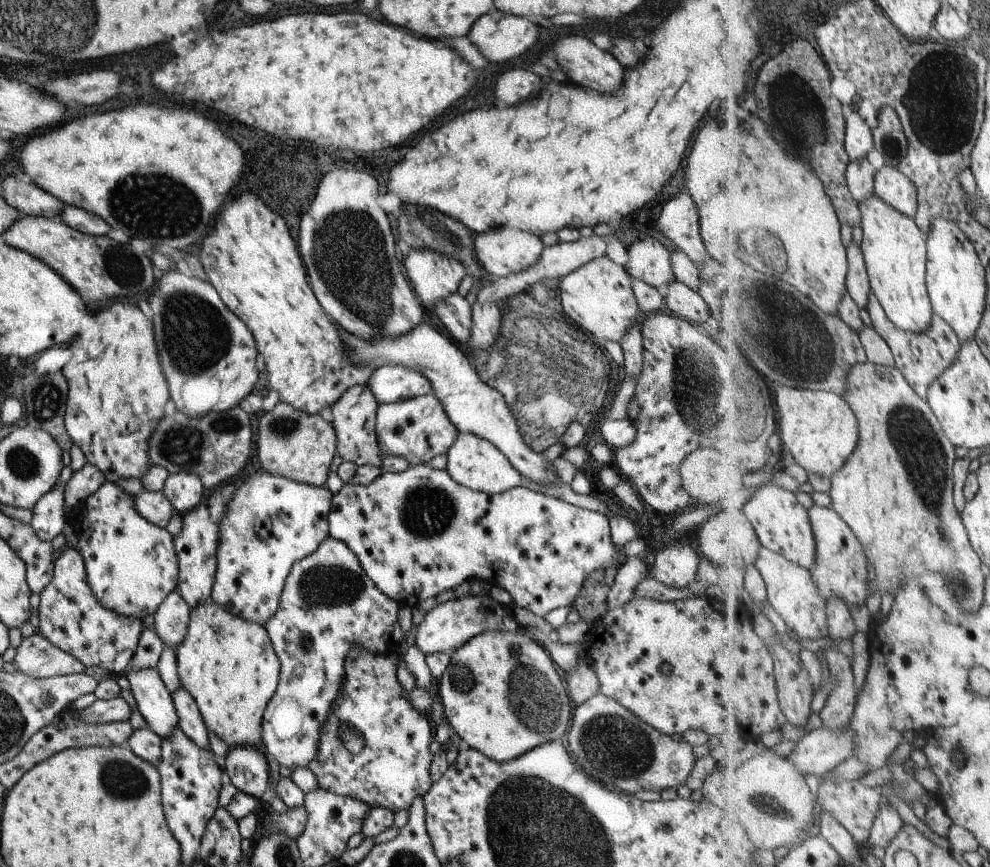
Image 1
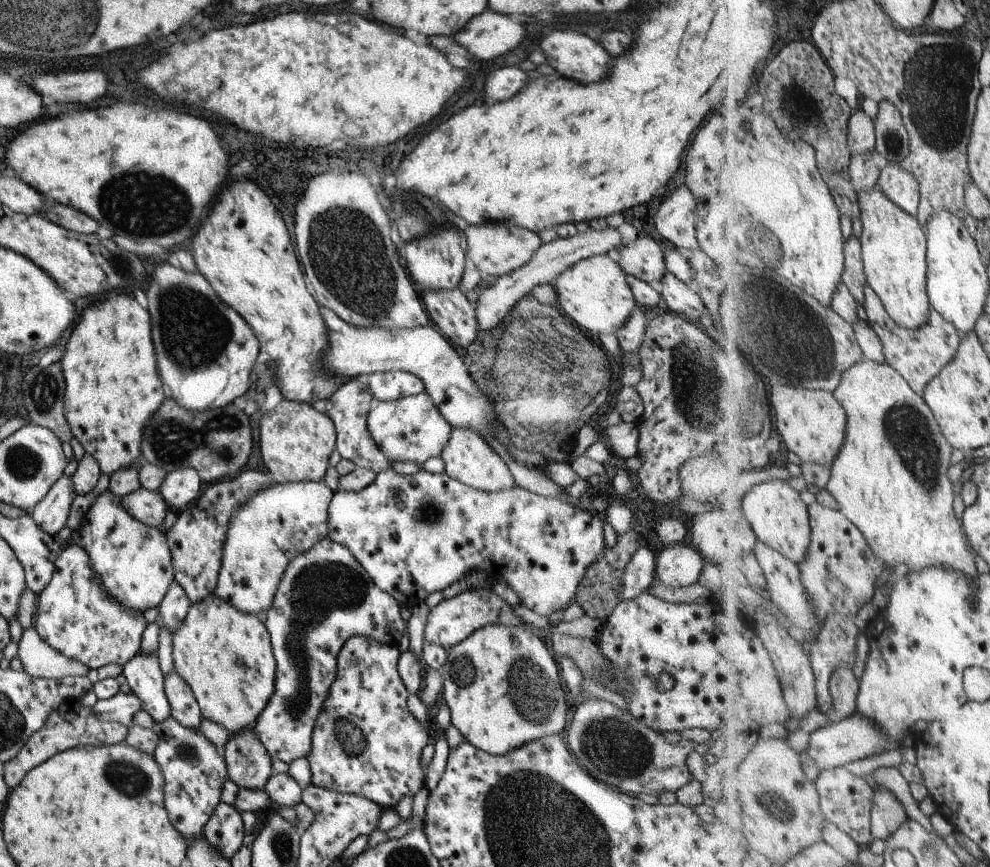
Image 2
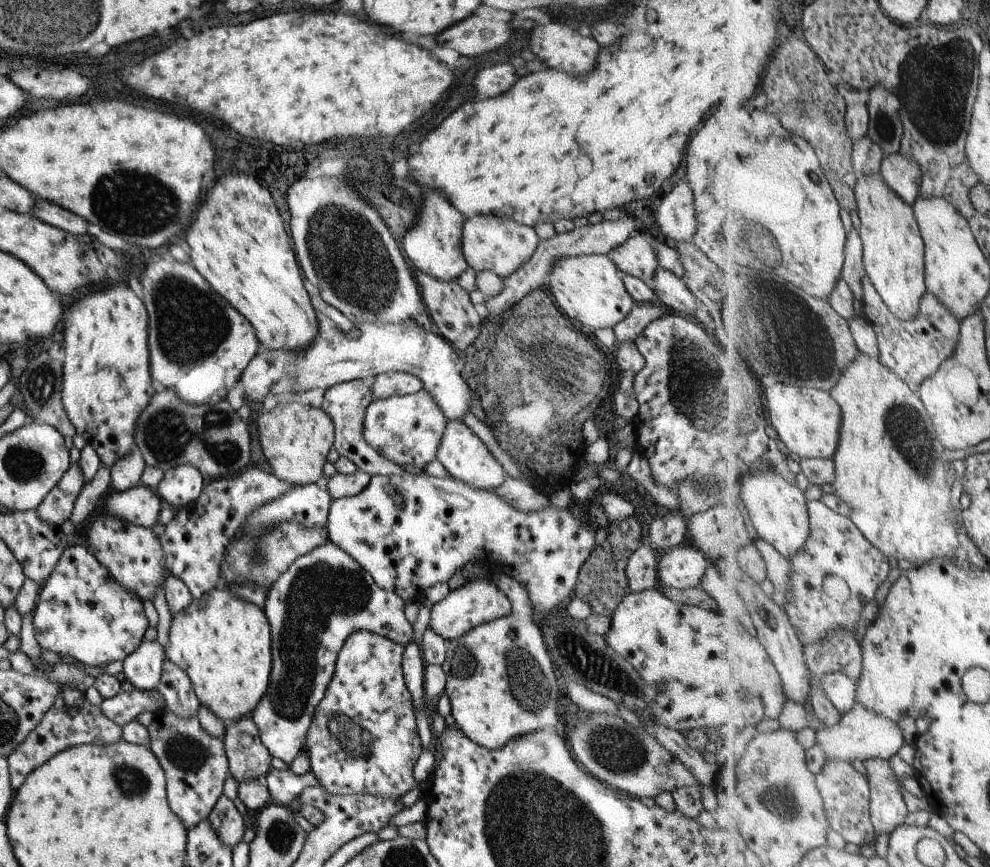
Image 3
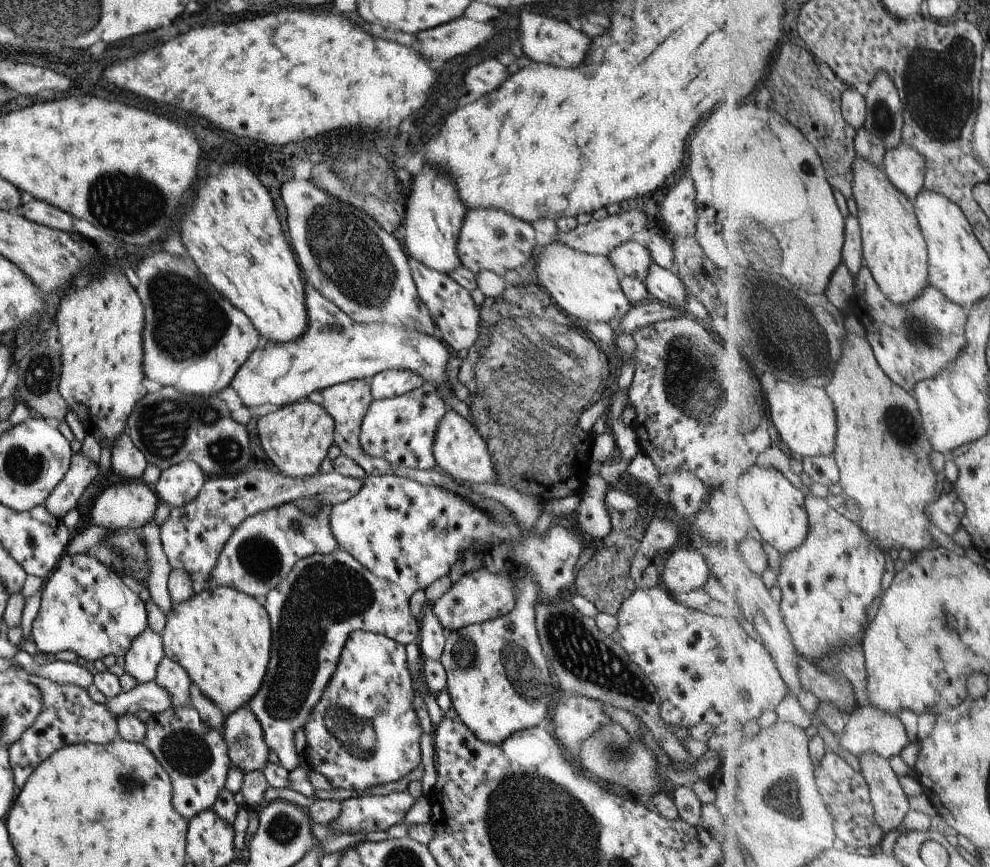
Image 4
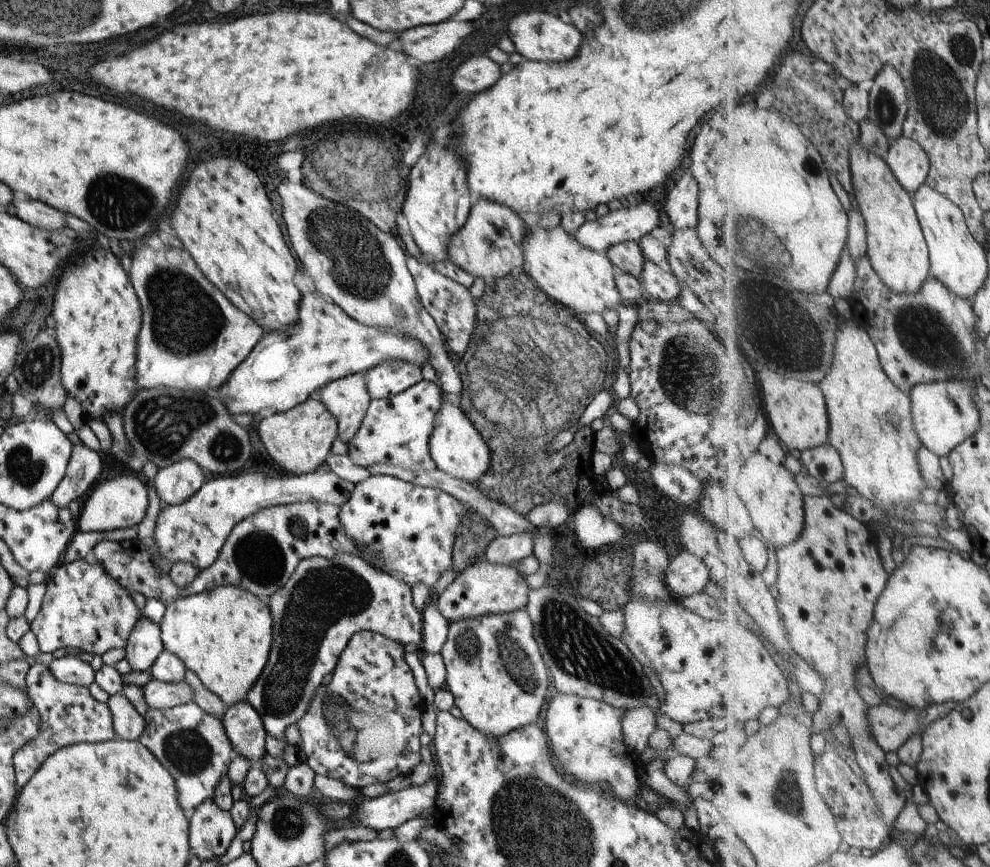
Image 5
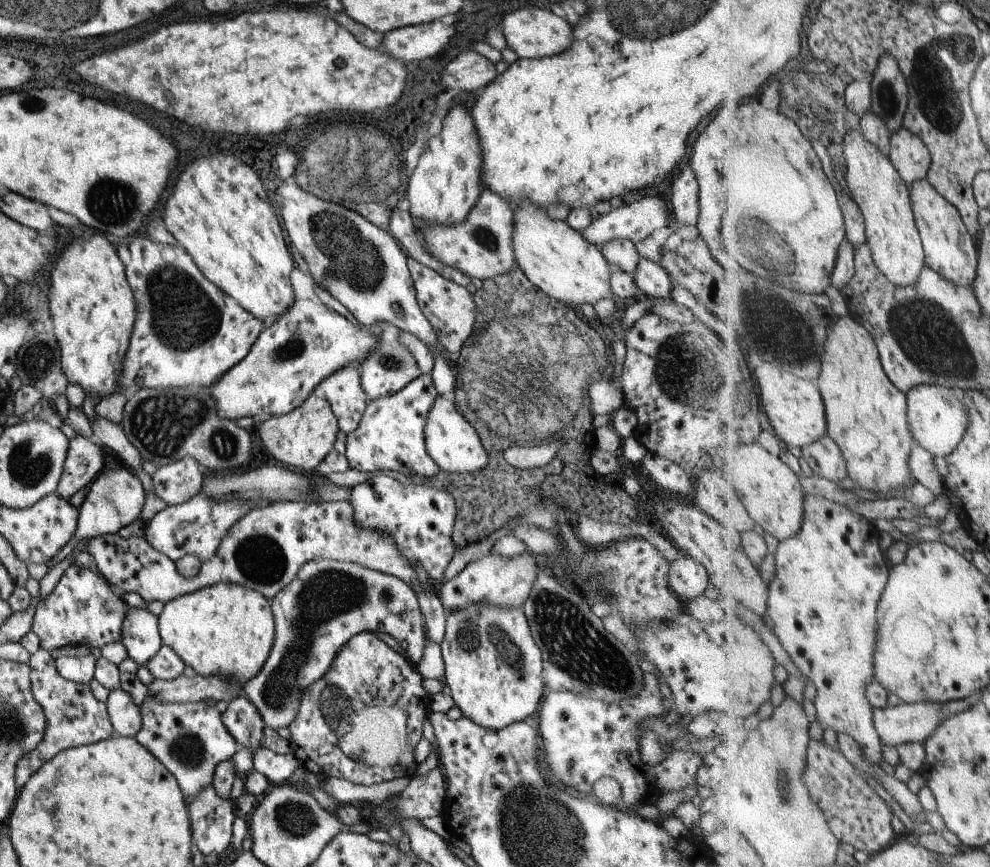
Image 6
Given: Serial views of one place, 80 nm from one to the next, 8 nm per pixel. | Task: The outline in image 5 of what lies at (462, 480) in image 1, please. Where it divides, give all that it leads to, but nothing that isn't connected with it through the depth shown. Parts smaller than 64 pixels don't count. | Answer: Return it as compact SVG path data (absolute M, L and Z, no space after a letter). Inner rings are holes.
M441 400L440 402L429 435L428 451L437 469L468 483L475 482L488 470L490 465L488 446L477 432L477 429L467 420L458 405L452 400Z

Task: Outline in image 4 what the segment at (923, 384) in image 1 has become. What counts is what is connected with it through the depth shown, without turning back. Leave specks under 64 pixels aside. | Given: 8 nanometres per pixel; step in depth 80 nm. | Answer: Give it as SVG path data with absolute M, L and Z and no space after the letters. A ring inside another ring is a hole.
M865 264L858 272L854 287L852 312L864 324L866 337L875 350L881 368L889 375L889 378L893 379L893 382L901 385L910 393L913 394L915 385L919 381L935 378L953 363L956 363L968 346L966 327L970 316L969 310L950 299L935 285L930 284L918 299L898 305L881 290L872 270Z

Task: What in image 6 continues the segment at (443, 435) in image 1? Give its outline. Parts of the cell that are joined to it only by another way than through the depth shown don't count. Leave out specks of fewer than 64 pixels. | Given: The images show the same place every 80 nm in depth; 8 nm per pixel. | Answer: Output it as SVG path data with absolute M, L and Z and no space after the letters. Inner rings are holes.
M420 373L417 378L401 387L401 390L368 401L357 428L346 434L343 456L347 459L349 468L368 474L386 468L407 477L414 474L430 477L435 474L438 466L425 450L423 427L436 396L430 374Z

